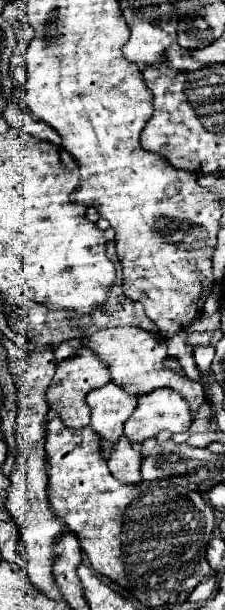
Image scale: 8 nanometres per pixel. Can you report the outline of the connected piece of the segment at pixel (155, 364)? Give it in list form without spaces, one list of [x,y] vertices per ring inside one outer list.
[[[117,326],[117,328],[105,328],[95,332],[91,338],[83,338],[83,344],[91,348],[91,352],[107,364],[107,370],[111,372],[111,378],[115,384],[127,388],[127,392],[133,392],[139,396],[141,392],[151,392],[161,386],[175,388],[193,408],[193,416],[199,408],[199,404],[205,400],[203,394],[203,384],[189,380],[185,374],[175,374],[169,372],[161,366],[161,362],[167,358],[167,348],[165,340],[157,338],[137,326]]]

